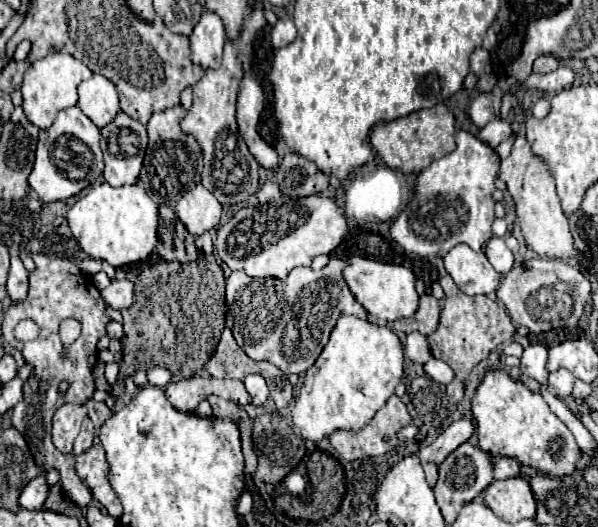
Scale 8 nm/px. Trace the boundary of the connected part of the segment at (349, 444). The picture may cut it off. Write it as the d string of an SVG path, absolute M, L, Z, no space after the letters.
M390 396L386 406L376 414L376 418L372 418L372 422L360 430L360 432L346 432L346 430L336 430L336 434L332 434L330 444L334 446L334 450L338 452L340 458L354 462L354 460L364 460L364 458L380 458L390 450L396 450L402 440L398 438L398 430L406 428L412 424L412 416L408 414L406 406L402 404L402 400L398 396Z

